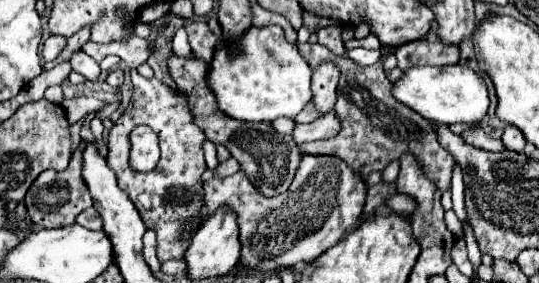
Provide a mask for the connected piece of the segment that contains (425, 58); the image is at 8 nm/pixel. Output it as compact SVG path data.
M411 41L397 49L397 67L409 69L415 65L455 65L459 61L459 49L445 47L439 41Z

